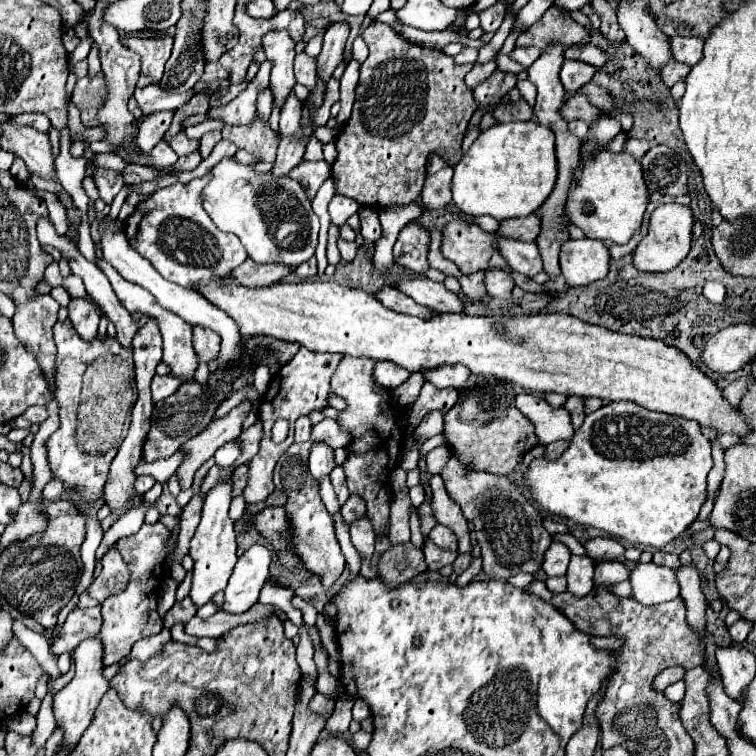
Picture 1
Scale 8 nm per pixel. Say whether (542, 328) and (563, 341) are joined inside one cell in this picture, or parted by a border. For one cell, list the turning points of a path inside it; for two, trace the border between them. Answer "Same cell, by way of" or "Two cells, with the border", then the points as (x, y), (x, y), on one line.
Same cell, by way of (552, 333)

